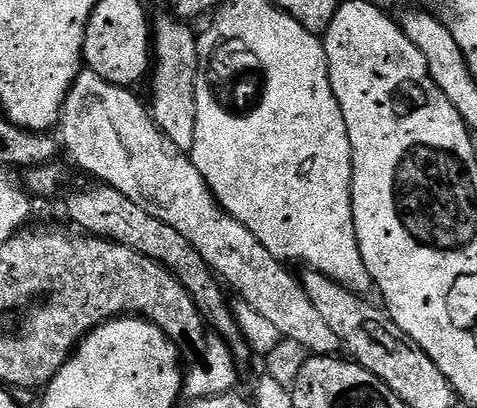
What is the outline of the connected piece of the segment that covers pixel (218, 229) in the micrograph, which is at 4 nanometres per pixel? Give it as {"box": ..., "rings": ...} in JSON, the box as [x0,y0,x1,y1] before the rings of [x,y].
{"box":[59,69,339,356],"rings":[[[82,69],[79,77],[73,82],[65,107],[61,109],[59,138],[64,149],[66,146],[70,156],[87,173],[94,174],[97,177],[94,179],[98,183],[123,192],[123,196],[135,200],[139,208],[163,220],[163,224],[171,224],[175,232],[180,232],[188,242],[195,244],[195,252],[199,252],[199,256],[207,260],[218,279],[223,280],[230,291],[233,289],[238,294],[236,297],[246,302],[250,310],[259,312],[263,320],[271,320],[271,324],[279,328],[282,339],[289,341],[290,338],[295,345],[309,350],[305,352],[313,356],[336,355],[339,343],[335,332],[331,332],[331,328],[323,324],[323,316],[315,312],[315,304],[311,304],[307,292],[301,287],[298,275],[292,274],[289,271],[292,269],[282,259],[271,256],[271,252],[267,252],[267,248],[263,248],[263,244],[255,240],[255,236],[246,226],[239,224],[217,203],[207,180],[203,180],[199,168],[195,168],[192,157],[186,151],[175,148],[171,140],[167,140],[163,131],[154,124],[152,113],[147,109],[146,103],[144,106],[133,93],[132,89],[104,82],[94,70]]]}

